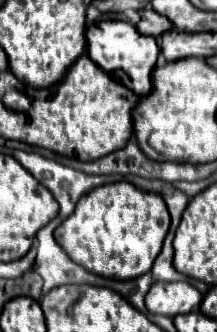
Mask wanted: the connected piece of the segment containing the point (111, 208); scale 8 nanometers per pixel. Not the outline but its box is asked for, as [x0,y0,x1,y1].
[55,181,169,279]

